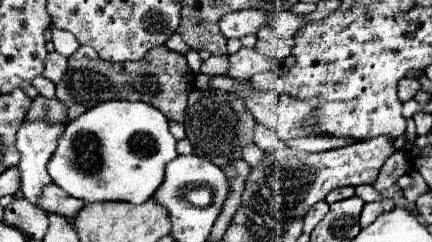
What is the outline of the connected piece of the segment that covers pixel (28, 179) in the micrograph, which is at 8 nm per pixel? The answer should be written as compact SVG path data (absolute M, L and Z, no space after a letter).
M42 120L22 122L18 130L16 148L20 152L18 170L22 178L22 192L24 198L40 210L40 190L52 184L52 178L46 172L46 164L56 150L56 140L62 130L64 124L48 124Z

